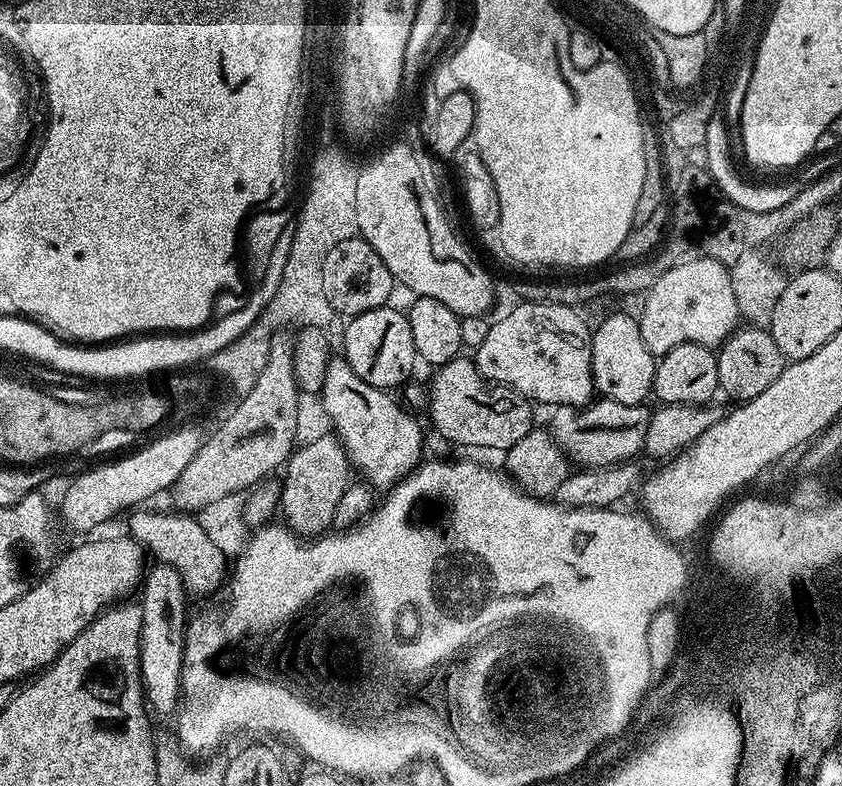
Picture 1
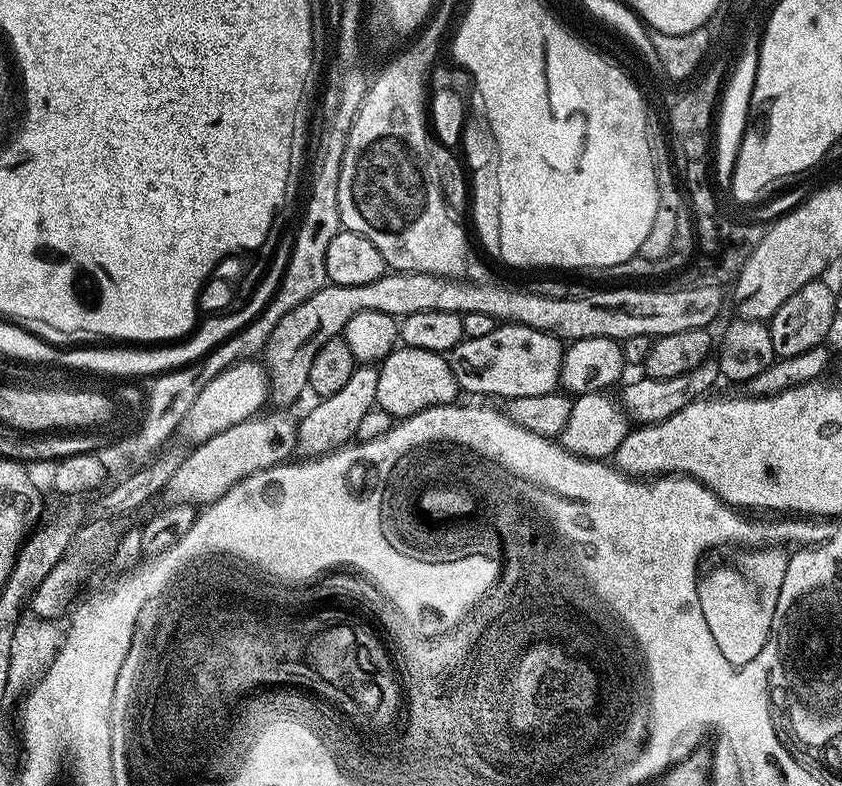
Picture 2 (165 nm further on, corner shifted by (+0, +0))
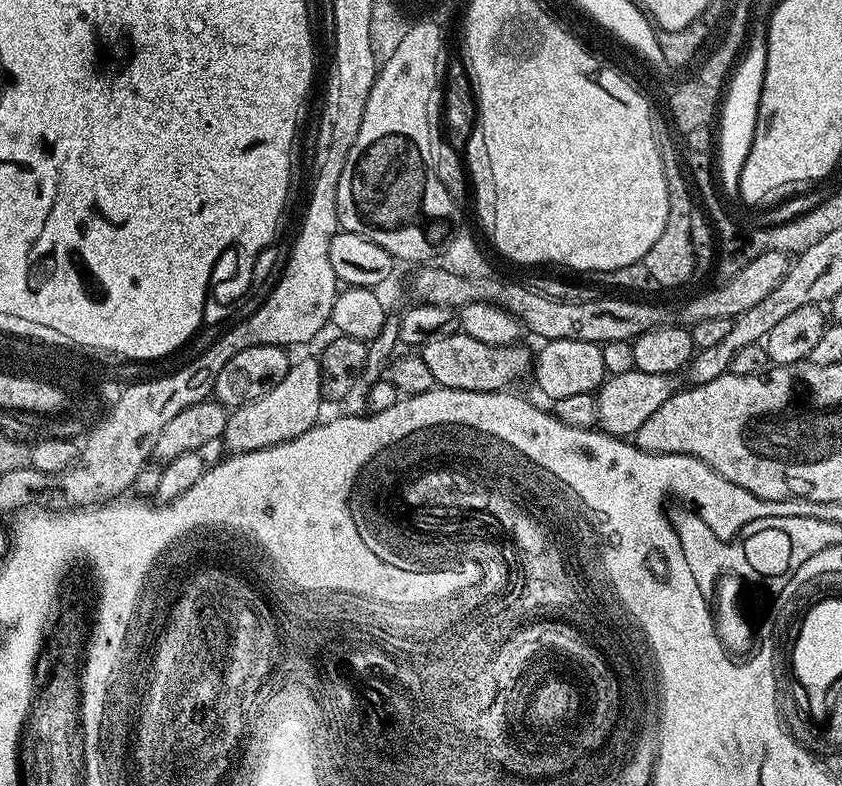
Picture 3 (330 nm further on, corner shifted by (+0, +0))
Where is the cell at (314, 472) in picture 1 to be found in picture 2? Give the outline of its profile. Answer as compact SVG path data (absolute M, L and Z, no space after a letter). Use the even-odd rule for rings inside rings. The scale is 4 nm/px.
M360 366L337 394L323 397L316 402L297 423L297 455L304 458L322 458L345 447L355 439L359 423L369 412L373 411L378 386L378 371L372 366ZM316 456L316 457L312 457Z

